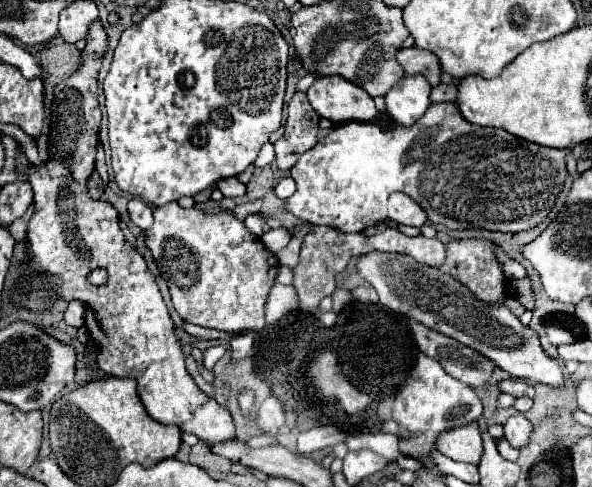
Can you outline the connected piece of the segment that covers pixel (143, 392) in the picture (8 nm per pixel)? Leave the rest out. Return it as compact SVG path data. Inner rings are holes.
M97 19L97 21L93 21L91 27L89 27L89 33L87 33L87 47L81 51L81 67L79 67L71 77L67 77L67 79L63 79L61 83L57 83L55 89L53 89L55 99L53 99L53 105L51 105L51 129L49 129L49 155L51 155L51 159L49 159L47 163L43 163L43 165L29 165L27 171L25 171L25 175L21 177L23 181L29 181L29 183L31 183L33 193L35 193L35 213L33 213L33 217L31 217L29 231L27 231L27 241L29 241L29 249L31 249L31 257L33 257L33 267L31 267L31 269L33 269L33 271L47 271L49 275L55 275L55 277L57 277L57 283L61 281L61 291L59 291L59 289L57 289L57 291L49 291L49 295L61 293L67 301L73 301L73 299L83 301L85 306L84 323L88 333L101 345L101 353L97 355L99 367L101 367L105 373L113 375L113 377L131 377L131 379L135 379L135 381L137 381L139 395L141 395L141 401L143 401L147 413L149 413L153 419L157 419L159 423L175 423L183 433L197 435L199 441L203 441L203 443L209 443L209 445L223 443L223 441L235 439L235 425L233 425L231 413L229 413L225 407L221 407L215 399L209 399L209 397L193 383L193 379L189 377L189 373L187 373L187 369L185 369L185 361L183 361L181 343L177 341L177 337L175 337L175 333L173 333L173 321L171 321L169 311L167 311L167 307L165 307L165 303L163 303L163 297L161 297L161 291L159 291L159 287L157 287L157 283L155 283L155 277L153 277L151 271L147 269L147 263L145 263L143 255L125 239L125 235L123 235L123 231L121 231L121 227L119 227L119 215L117 215L115 207L113 207L111 203L107 203L107 201L95 201L95 199L91 199L91 195L87 193L87 179L89 179L91 173L95 171L95 155L97 155L97 143L99 143L97 137L99 137L99 125L101 125L101 111L99 111L99 101L97 101L97 73L99 73L99 67L101 67L101 61L103 61L107 49L109 49L109 35L107 35L103 23ZM95 267L107 269L107 283L105 283L105 285L99 285L99 287L97 287L97 285L89 285L89 283L87 283L87 273L93 271Z

